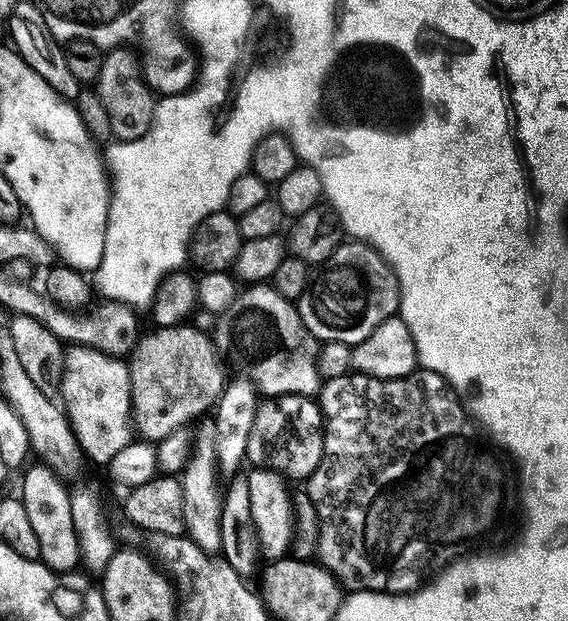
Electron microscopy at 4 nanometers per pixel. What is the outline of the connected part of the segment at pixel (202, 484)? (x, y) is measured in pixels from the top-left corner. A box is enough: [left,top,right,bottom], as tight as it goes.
[179,425,222,557]

